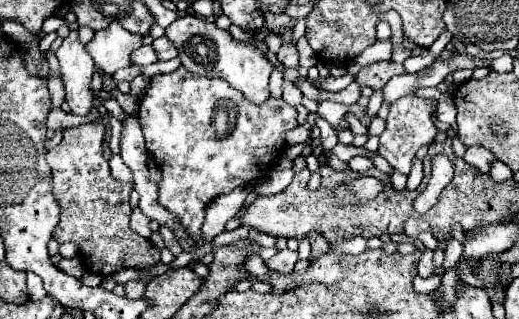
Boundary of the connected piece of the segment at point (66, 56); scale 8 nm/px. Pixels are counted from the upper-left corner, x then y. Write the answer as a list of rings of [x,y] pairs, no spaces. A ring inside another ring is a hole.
[[[77,30],[69,32],[69,36],[63,40],[55,56],[59,58],[59,64],[61,64],[61,76],[67,92],[65,100],[71,112],[79,116],[87,116],[95,100],[95,92],[91,92],[89,88],[95,64],[87,54],[85,46],[79,42]]]

